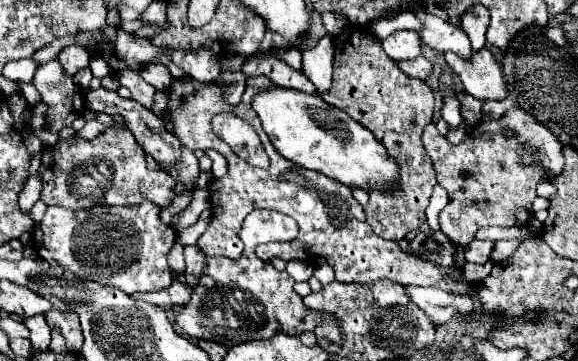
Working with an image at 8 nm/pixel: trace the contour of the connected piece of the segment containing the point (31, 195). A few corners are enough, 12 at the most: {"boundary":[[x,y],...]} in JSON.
{"boundary":[[38,173],[30,175],[20,205],[30,211],[42,191],[42,179]]}

